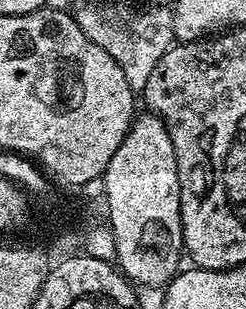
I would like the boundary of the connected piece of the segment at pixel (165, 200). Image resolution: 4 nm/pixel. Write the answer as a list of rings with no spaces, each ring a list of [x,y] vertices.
[[[135,115],[124,142],[112,154],[106,171],[100,179],[104,185],[104,201],[110,211],[108,227],[116,238],[117,267],[123,276],[135,285],[162,288],[170,283],[180,271],[178,263],[184,260],[182,242],[182,215],[180,214],[180,178],[176,166],[176,150],[172,150],[172,138],[159,116]]]

